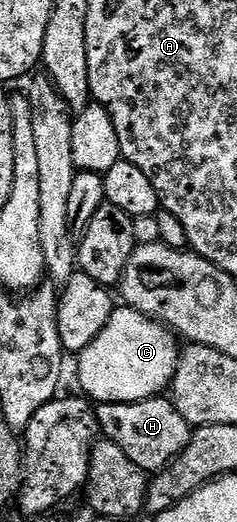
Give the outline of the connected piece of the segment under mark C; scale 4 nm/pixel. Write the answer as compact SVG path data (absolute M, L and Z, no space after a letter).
M117 307L100 336L77 357L81 391L98 404L134 403L157 397L173 382L179 353L180 344L173 331L130 307Z

